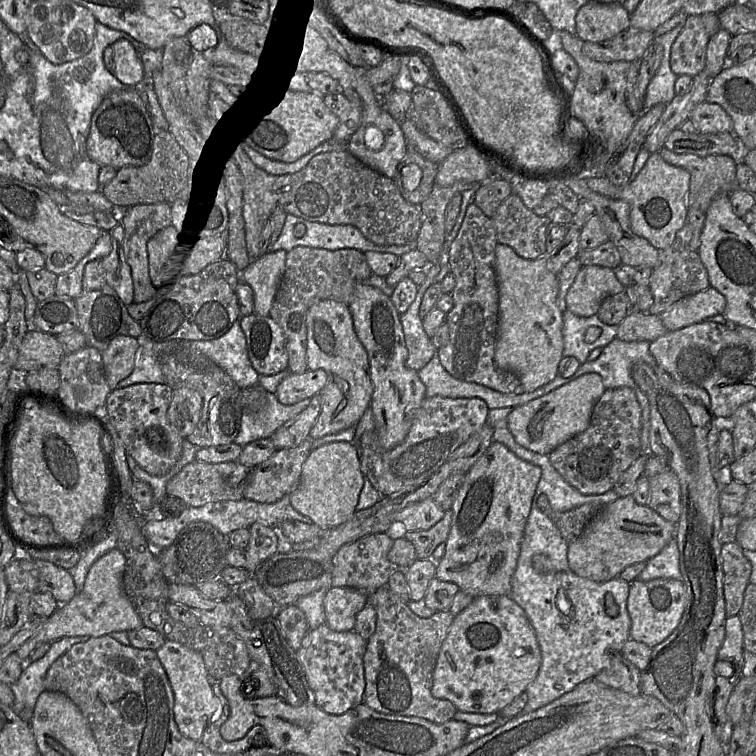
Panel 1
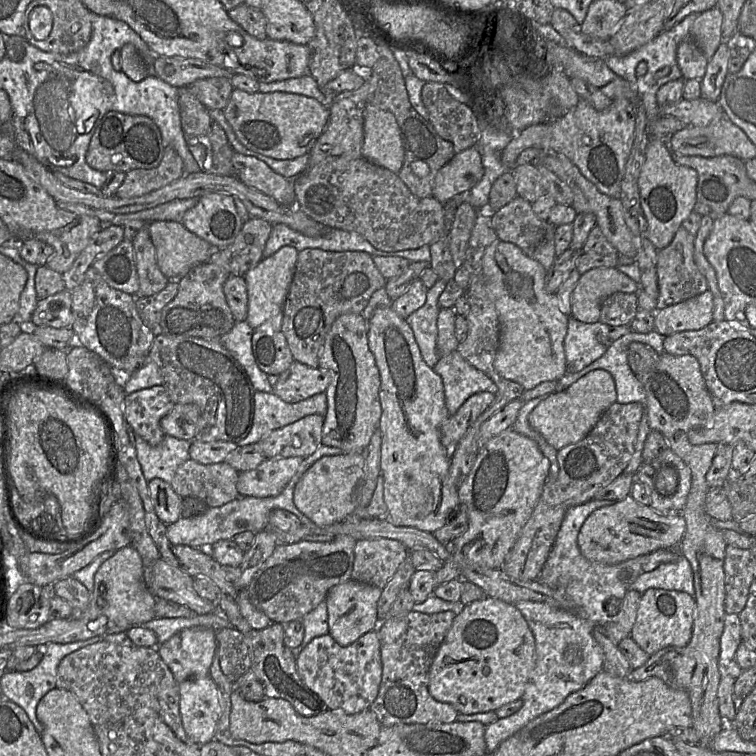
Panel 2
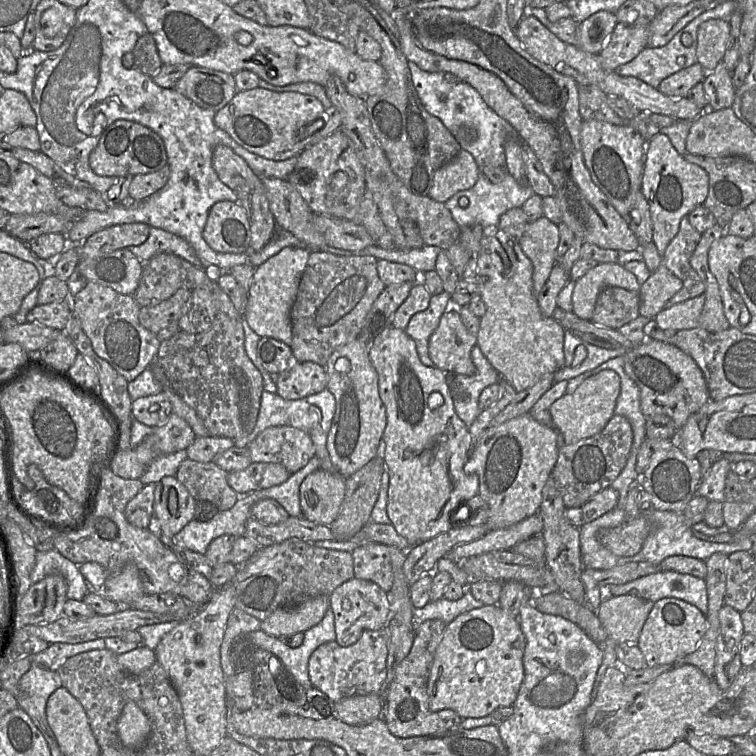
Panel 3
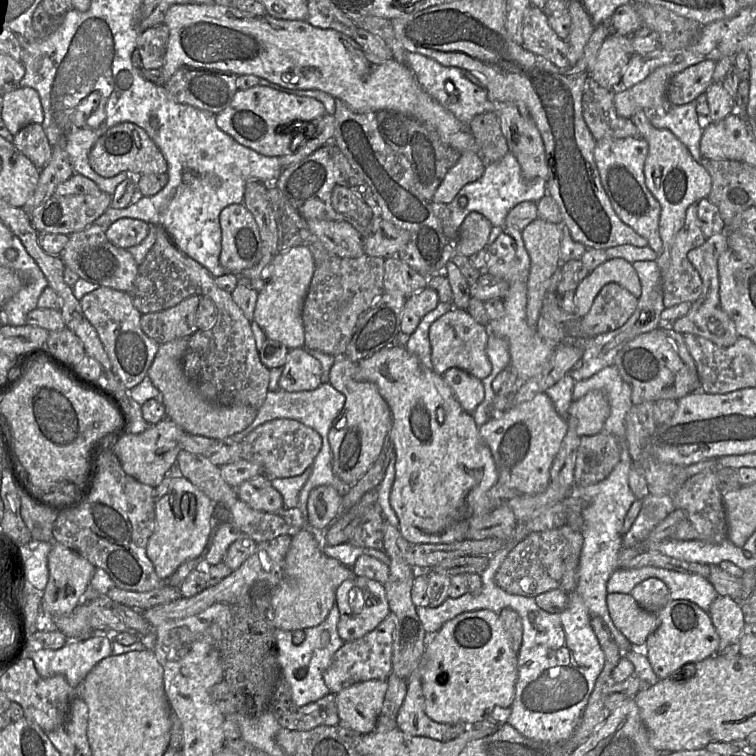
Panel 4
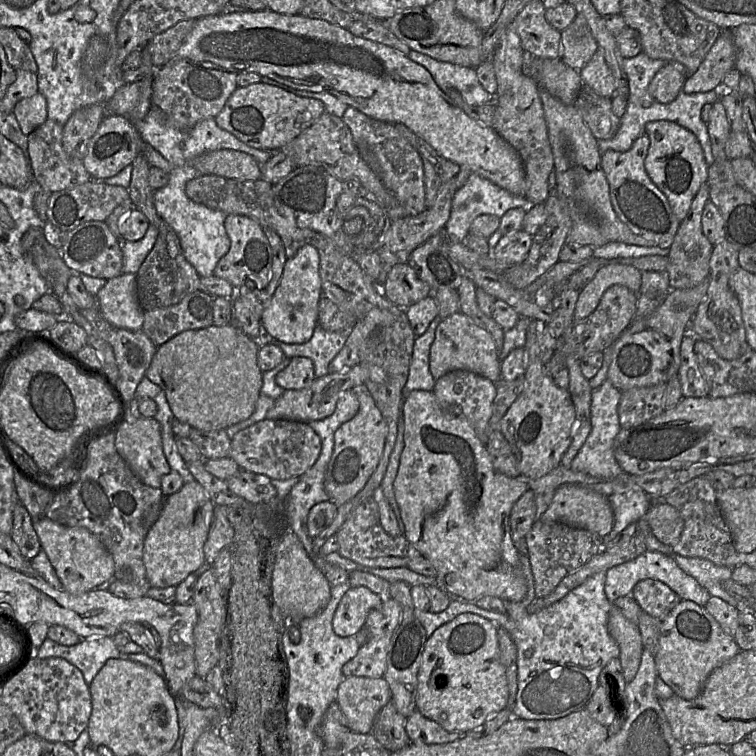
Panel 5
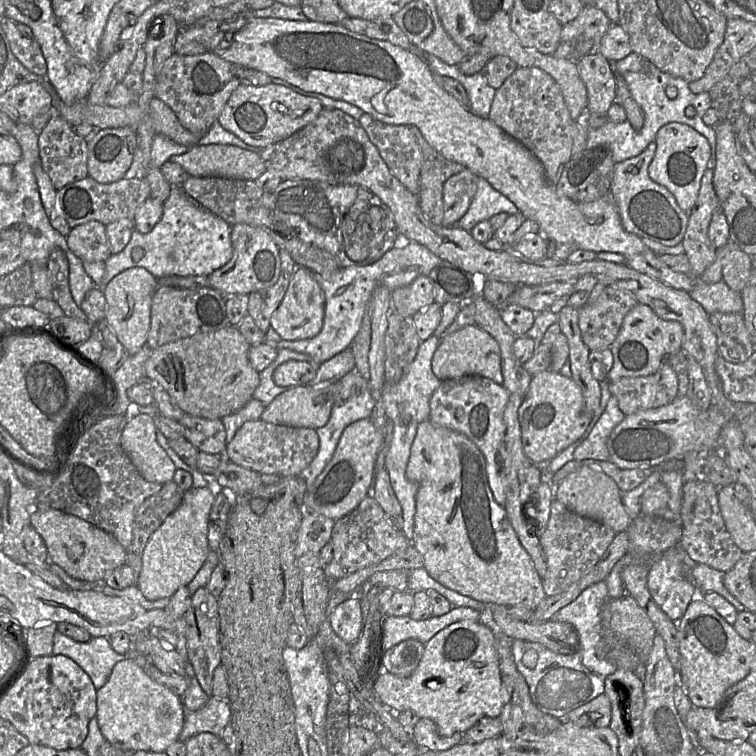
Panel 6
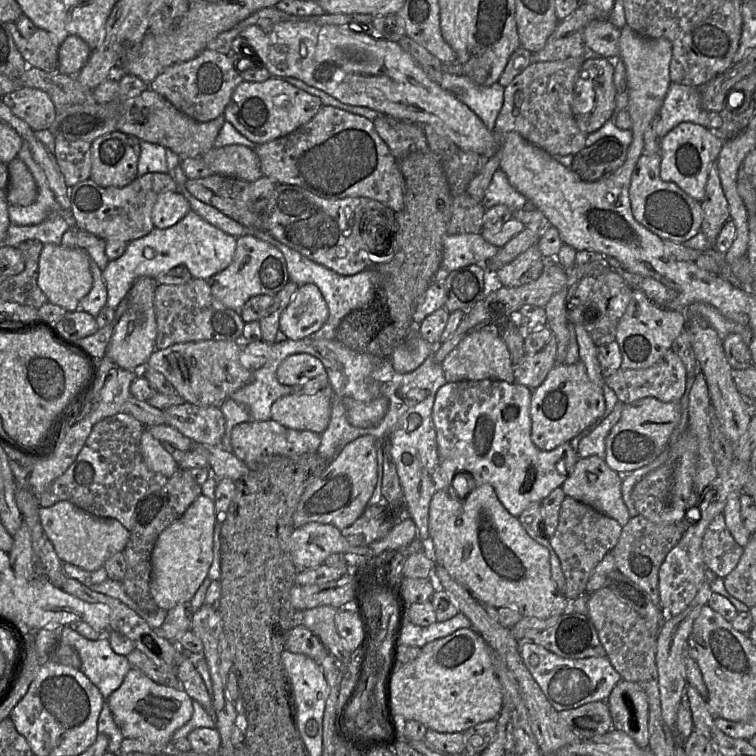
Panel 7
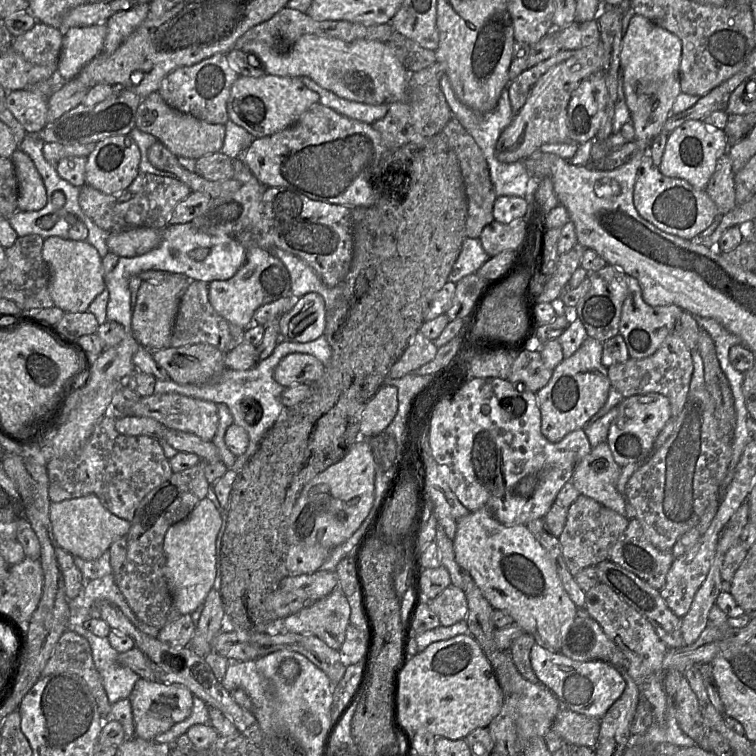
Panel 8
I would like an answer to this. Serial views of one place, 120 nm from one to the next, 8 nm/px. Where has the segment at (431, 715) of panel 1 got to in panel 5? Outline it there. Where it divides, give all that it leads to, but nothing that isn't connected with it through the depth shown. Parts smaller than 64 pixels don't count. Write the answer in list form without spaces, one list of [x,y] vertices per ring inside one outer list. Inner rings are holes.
[[[417,709],[405,720],[405,730],[411,742],[445,744],[460,740],[464,733],[448,732],[437,722],[423,716]]]

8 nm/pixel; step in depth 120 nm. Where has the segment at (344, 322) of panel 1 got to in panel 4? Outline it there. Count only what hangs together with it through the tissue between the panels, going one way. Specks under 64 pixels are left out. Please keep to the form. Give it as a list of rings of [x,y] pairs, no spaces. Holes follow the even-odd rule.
[[[345,355],[336,356],[328,382],[345,395],[345,404],[329,432],[334,474],[350,486],[355,485],[368,471],[381,453],[384,440],[392,427],[392,415],[377,386],[369,381],[356,381],[354,373],[358,362]]]

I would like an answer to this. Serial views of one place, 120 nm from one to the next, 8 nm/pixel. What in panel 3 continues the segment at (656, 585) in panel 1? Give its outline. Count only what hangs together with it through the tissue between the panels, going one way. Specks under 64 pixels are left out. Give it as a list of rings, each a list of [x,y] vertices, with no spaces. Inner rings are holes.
[[[663,598],[654,603],[641,630],[637,647],[647,667],[670,665],[693,653],[706,631],[706,617],[697,607],[677,598]]]

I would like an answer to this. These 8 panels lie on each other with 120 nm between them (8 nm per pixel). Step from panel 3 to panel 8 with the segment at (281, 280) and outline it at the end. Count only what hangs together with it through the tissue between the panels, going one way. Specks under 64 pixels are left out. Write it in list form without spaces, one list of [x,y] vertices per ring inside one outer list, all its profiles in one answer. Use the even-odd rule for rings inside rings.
[[[308,292],[298,298],[295,306],[279,318],[280,333],[291,342],[309,342],[324,334],[326,325],[326,305],[323,297],[317,292]]]

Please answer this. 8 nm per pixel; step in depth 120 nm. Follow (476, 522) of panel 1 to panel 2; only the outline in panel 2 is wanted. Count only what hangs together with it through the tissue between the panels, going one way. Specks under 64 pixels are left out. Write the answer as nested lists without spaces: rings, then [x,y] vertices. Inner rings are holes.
[[[509,428],[480,449],[466,479],[458,488],[460,503],[466,506],[468,529],[451,542],[451,555],[435,572],[435,587],[461,579],[464,564],[501,569],[524,525],[530,519],[548,479],[550,461],[537,443]]]

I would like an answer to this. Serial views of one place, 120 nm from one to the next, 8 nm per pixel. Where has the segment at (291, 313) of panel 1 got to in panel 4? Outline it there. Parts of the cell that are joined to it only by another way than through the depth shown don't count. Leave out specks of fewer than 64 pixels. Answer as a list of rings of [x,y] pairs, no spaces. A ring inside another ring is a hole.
[[[364,254],[357,258],[331,256],[315,264],[302,309],[304,348],[344,355],[359,317],[384,293],[384,262],[385,258]]]

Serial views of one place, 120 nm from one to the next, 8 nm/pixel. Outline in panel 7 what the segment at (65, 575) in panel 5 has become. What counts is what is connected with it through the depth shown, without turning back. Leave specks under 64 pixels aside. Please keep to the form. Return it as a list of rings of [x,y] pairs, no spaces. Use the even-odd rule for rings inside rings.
[[[68,501],[40,507],[38,513],[45,536],[52,542],[59,559],[86,571],[101,568],[113,554],[123,552],[130,538],[130,532],[118,520],[96,517]]]

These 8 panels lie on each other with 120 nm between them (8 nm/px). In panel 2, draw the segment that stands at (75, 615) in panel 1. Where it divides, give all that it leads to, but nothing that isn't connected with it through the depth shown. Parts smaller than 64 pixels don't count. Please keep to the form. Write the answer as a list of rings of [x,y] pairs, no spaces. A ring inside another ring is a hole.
[[[130,546],[121,548],[99,567],[94,576],[94,586],[88,607],[76,612],[82,620],[96,620],[105,616],[120,628],[140,626],[156,618],[154,607],[156,597],[144,581],[143,564],[138,551]]]

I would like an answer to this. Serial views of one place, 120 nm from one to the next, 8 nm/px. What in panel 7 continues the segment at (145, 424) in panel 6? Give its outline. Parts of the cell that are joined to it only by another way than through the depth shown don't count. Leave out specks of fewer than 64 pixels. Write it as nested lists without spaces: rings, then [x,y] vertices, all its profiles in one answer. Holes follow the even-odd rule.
[[[144,428],[141,435],[140,452],[146,466],[153,472],[170,478],[179,469],[174,458],[146,428]]]

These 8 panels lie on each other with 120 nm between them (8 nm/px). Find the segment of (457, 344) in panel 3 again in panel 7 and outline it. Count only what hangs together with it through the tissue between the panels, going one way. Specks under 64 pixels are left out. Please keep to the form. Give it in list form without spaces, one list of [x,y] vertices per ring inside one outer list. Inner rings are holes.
[[[488,324],[468,333],[441,363],[447,382],[498,379],[515,383],[509,349],[495,324]]]

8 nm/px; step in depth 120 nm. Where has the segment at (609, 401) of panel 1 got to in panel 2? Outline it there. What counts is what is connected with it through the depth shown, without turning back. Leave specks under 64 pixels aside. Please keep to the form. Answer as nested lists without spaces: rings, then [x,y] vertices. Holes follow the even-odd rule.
[[[615,402],[601,415],[585,438],[558,451],[558,475],[547,479],[530,519],[507,555],[502,567],[507,575],[519,580],[538,578],[566,511],[593,500],[601,489],[612,483],[628,466],[635,451],[642,415],[643,406],[638,402]]]

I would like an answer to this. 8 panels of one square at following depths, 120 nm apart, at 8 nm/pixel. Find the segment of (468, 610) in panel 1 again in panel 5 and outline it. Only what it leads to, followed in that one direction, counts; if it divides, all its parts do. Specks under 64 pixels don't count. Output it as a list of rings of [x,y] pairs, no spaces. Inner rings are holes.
[[[462,613],[440,626],[426,642],[418,673],[416,709],[448,732],[468,734],[490,716],[508,707],[508,684],[500,661],[498,627],[473,613]]]

